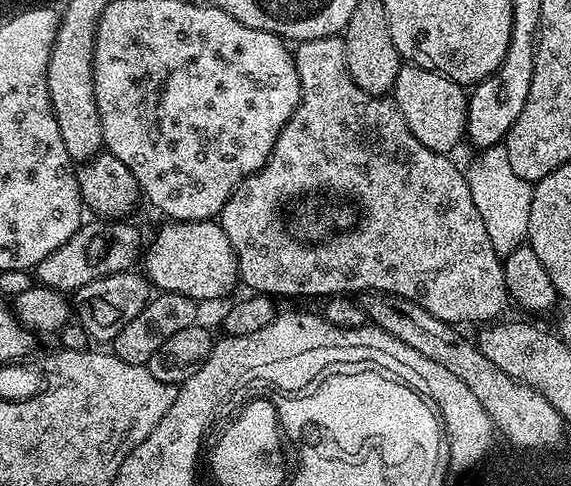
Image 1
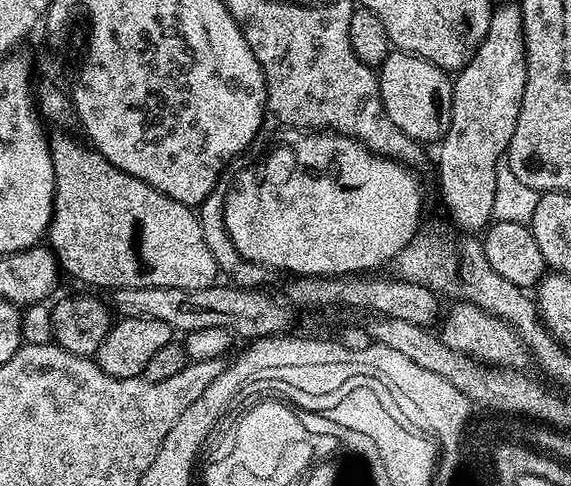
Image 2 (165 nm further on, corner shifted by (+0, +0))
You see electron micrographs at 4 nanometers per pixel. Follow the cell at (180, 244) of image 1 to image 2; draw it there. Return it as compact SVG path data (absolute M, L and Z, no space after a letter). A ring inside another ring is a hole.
M63 130L55 133L48 141L48 153L52 159L52 220L48 223L48 233L46 235L47 247L52 249L56 256L56 262L65 273L68 272L76 280L81 280L84 284L93 284L96 288L125 288L126 286L166 286L167 288L210 288L217 283L218 273L214 254L210 254L210 249L206 247L206 238L202 238L202 226L199 215L193 209L188 208L182 202L174 202L166 194L154 190L142 178L134 178L122 170L118 170L95 148L87 143L79 144L75 135Z

